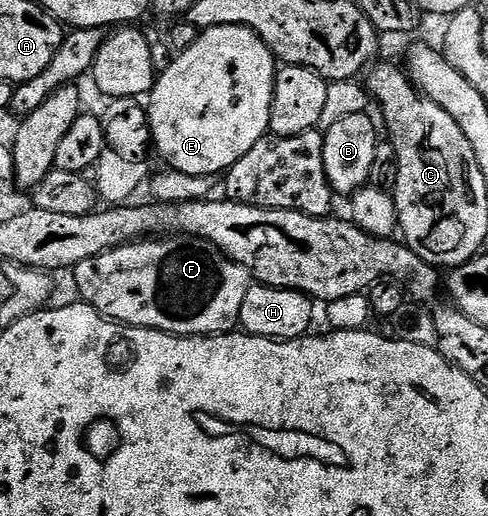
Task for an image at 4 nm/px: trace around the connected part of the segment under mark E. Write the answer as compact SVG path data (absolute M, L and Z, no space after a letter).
M221 25L200 30L197 41L189 49L178 52L167 71L158 72L155 88L145 110L151 128L154 150L173 171L190 175L222 176L233 164L241 161L257 141L271 130L271 106L275 92L277 60L253 29L241 25Z

